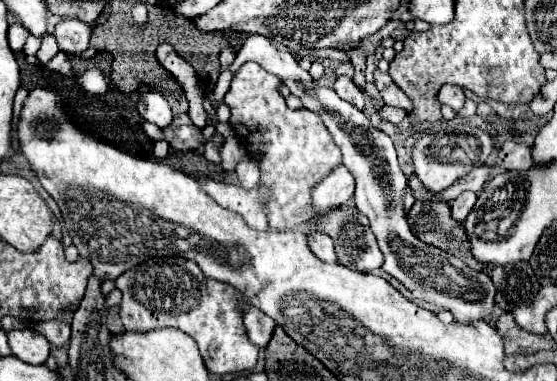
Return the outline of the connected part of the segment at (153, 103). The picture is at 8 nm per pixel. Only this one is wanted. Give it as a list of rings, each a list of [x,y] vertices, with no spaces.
[[[147,92],[139,100],[137,110],[147,122],[157,124],[159,128],[167,128],[171,124],[171,118],[173,118],[167,98],[163,94],[159,94],[159,92]]]

